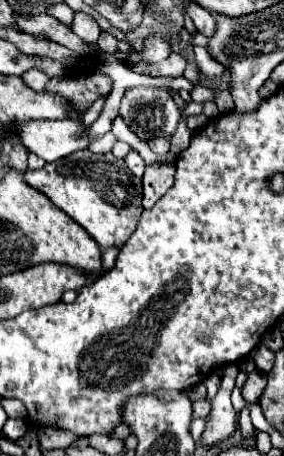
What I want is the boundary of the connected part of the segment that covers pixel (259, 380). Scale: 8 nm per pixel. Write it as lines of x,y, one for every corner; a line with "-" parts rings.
253,370
253,372
249,374
249,380
245,382
245,386
243,386
243,390
241,390
243,400
245,400
247,404
257,404
259,398
261,398
261,394
263,394
263,390
265,390
265,384
267,384
267,374

